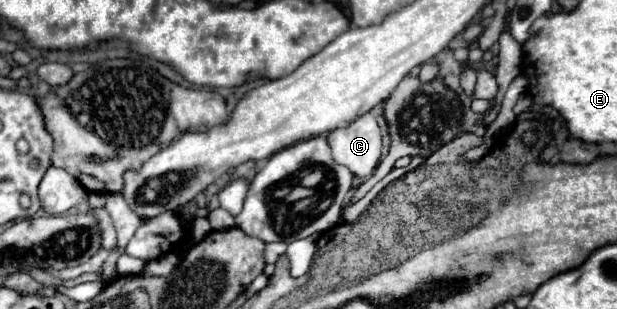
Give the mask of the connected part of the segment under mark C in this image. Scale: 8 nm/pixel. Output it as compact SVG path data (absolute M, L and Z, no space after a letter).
M367 112L347 128L329 132L329 146L335 162L347 166L355 176L371 176L379 164L383 136L377 118Z

